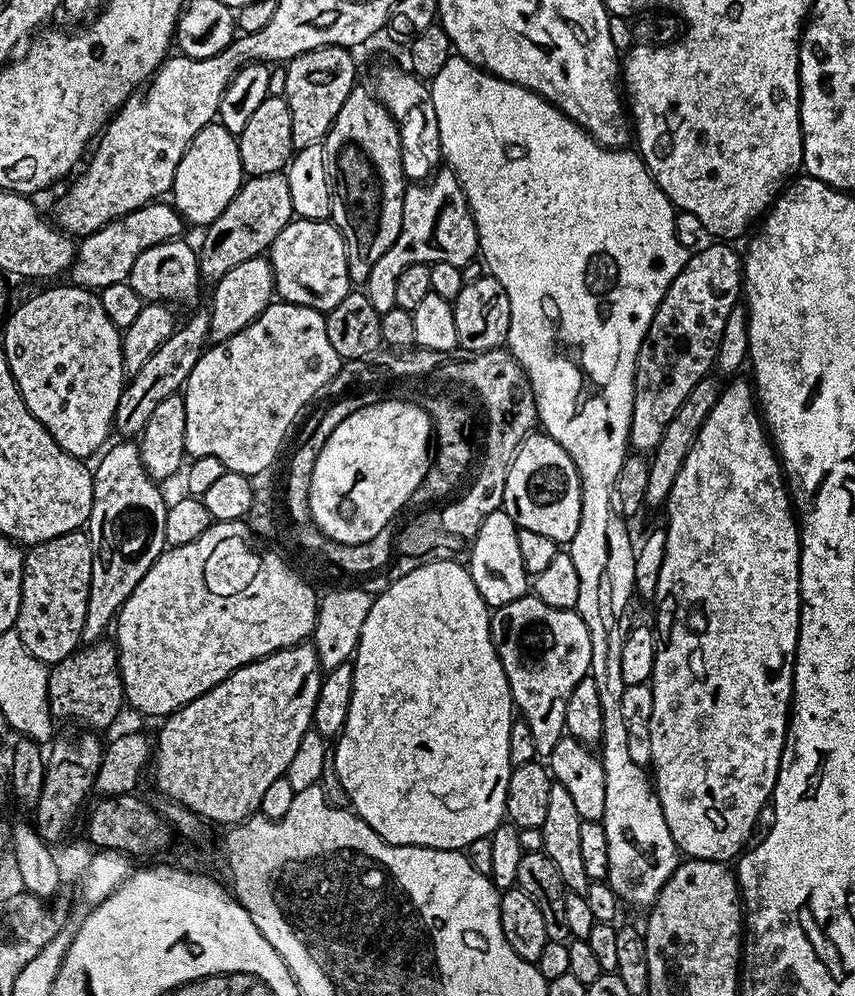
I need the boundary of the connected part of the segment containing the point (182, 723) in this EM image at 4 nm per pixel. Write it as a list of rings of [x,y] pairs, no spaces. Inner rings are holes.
[[[308,642],[295,644],[289,648],[272,652],[269,656],[263,656],[262,659],[256,660],[253,664],[243,664],[239,670],[231,672],[222,682],[218,682],[218,686],[206,690],[206,694],[202,694],[198,698],[191,700],[190,703],[184,704],[178,711],[171,712],[161,723],[164,725],[161,726],[156,740],[154,736],[154,755],[150,760],[150,776],[152,772],[153,778],[156,779],[155,791],[161,796],[170,797],[176,804],[181,804],[194,814],[198,814],[205,822],[212,823],[213,820],[216,824],[224,824],[223,826],[243,824],[253,814],[259,813],[260,803],[262,797],[266,794],[267,788],[275,780],[286,775],[294,754],[298,754],[298,746],[302,742],[302,738],[312,728],[312,715],[314,714],[314,706],[318,702],[321,679],[322,669],[318,662],[315,647]]]

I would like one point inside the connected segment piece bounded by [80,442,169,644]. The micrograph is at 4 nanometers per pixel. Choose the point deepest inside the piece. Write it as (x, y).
(127, 523)

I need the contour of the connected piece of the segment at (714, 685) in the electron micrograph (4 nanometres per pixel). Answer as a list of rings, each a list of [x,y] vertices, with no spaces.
[[[747,379],[745,380],[736,380],[729,388],[727,385],[721,391],[718,402],[714,402],[714,406],[706,418],[702,430],[696,435],[694,442],[690,446],[690,452],[686,454],[686,462],[682,462],[682,470],[678,470],[678,479],[674,481],[674,486],[670,490],[666,501],[666,509],[668,508],[668,524],[666,523],[664,528],[664,533],[666,534],[666,558],[662,558],[662,574],[658,574],[658,586],[654,597],[654,603],[656,603],[656,624],[654,623],[656,657],[654,658],[654,670],[650,681],[650,689],[652,688],[652,713],[648,716],[648,748],[652,751],[652,768],[650,767],[650,772],[654,777],[654,791],[657,798],[660,799],[662,814],[666,818],[666,826],[674,838],[676,847],[685,857],[693,860],[735,861],[741,855],[745,845],[749,843],[747,840],[751,838],[752,831],[756,828],[756,819],[759,818],[760,811],[763,808],[765,811],[769,807],[772,792],[776,788],[776,775],[780,769],[784,740],[788,737],[788,721],[792,702],[792,671],[796,665],[796,643],[800,633],[800,533],[798,531],[798,520],[797,517],[792,517],[792,504],[788,501],[787,490],[784,489],[786,476],[782,471],[782,461],[773,441],[770,439],[769,433],[766,431],[766,425],[761,413],[758,411],[758,401],[754,395],[753,385]]]

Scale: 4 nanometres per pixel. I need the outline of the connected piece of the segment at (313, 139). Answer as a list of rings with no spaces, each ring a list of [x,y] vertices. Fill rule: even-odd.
[[[322,46],[287,61],[283,97],[290,108],[293,123],[291,142],[295,151],[319,143],[327,136],[342,103],[356,87],[356,64],[352,55],[354,54],[347,48]]]

